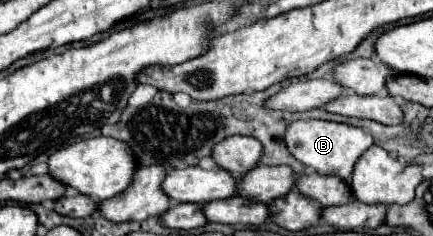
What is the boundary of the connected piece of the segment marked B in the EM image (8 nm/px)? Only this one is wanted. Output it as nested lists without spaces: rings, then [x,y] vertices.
[[[311,118],[311,120],[293,122],[287,128],[287,132],[285,132],[285,142],[287,142],[289,152],[299,162],[303,162],[305,166],[315,168],[319,174],[337,174],[339,178],[343,178],[343,180],[349,182],[357,158],[369,146],[373,146],[373,136],[369,136],[369,132],[365,132],[365,130],[361,130],[357,126]]]

